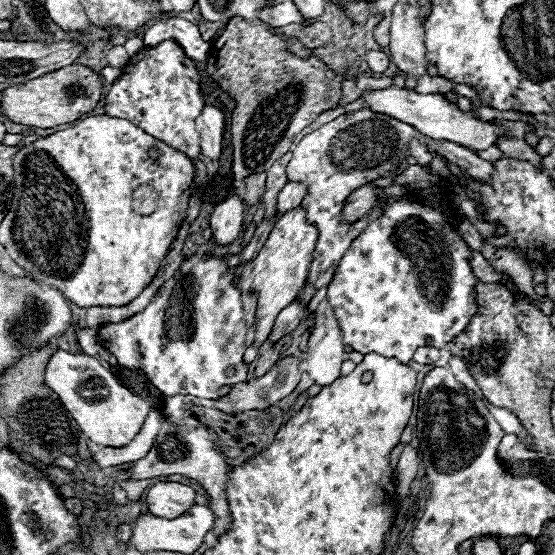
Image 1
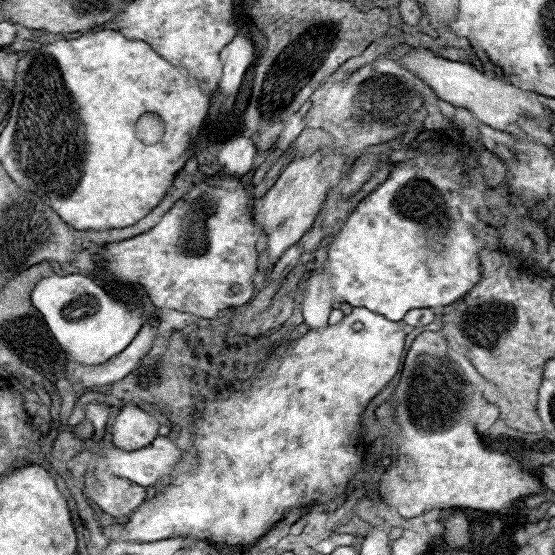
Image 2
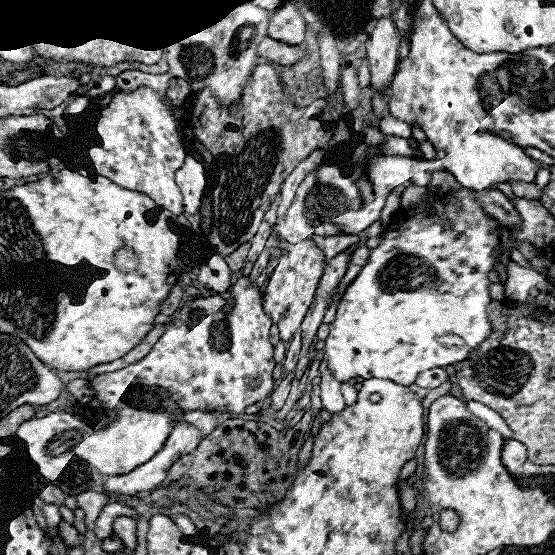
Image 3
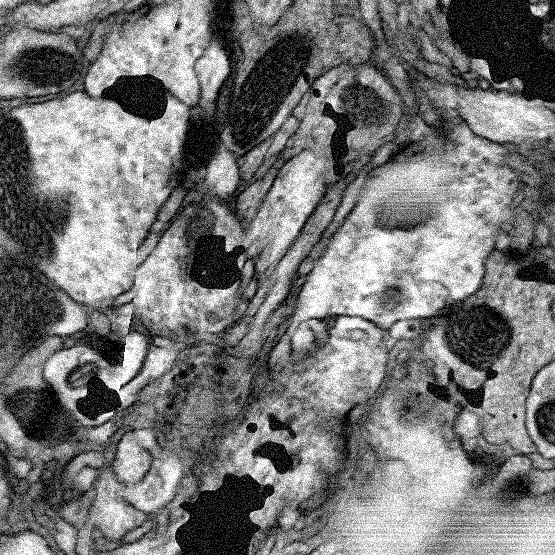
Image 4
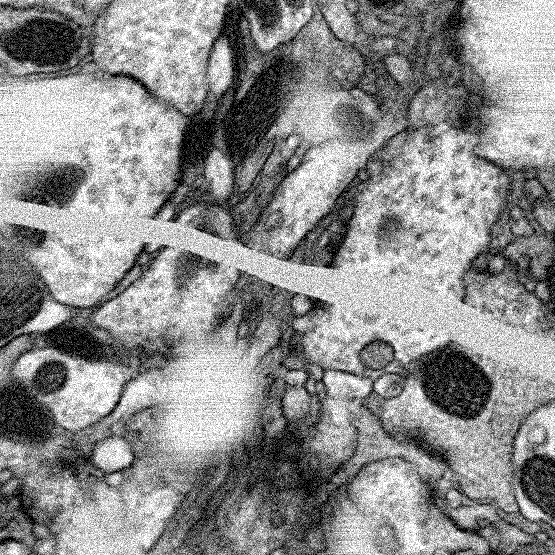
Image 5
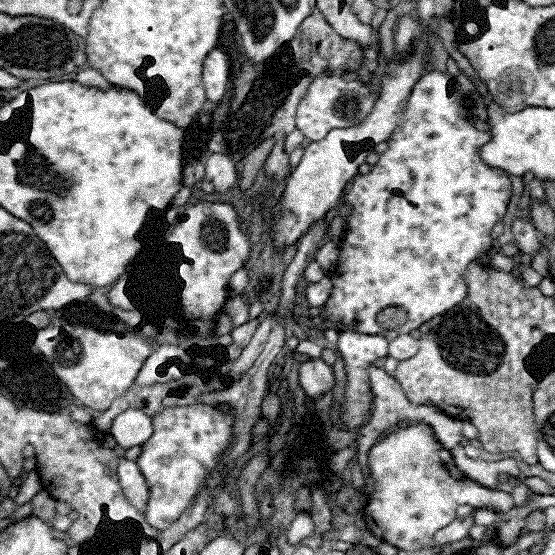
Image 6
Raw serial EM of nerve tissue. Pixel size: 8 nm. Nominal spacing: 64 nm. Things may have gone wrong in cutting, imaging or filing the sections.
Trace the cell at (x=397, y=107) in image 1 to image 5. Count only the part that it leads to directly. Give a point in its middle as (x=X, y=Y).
(x=534, y=139)

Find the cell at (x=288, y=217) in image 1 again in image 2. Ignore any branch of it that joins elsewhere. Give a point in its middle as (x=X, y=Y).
(x=287, y=212)

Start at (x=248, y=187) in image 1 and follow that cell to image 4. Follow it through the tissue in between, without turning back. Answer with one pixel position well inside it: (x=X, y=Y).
(x=249, y=164)

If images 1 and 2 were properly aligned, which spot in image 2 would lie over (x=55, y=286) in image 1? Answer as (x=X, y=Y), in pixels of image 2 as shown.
(x=49, y=207)

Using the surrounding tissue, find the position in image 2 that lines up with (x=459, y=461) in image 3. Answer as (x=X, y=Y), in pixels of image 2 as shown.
(x=428, y=410)

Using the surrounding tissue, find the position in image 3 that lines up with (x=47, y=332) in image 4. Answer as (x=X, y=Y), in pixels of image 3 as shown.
(x=20, y=404)

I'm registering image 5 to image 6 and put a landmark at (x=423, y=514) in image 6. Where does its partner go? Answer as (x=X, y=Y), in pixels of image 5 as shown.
(x=401, y=553)

